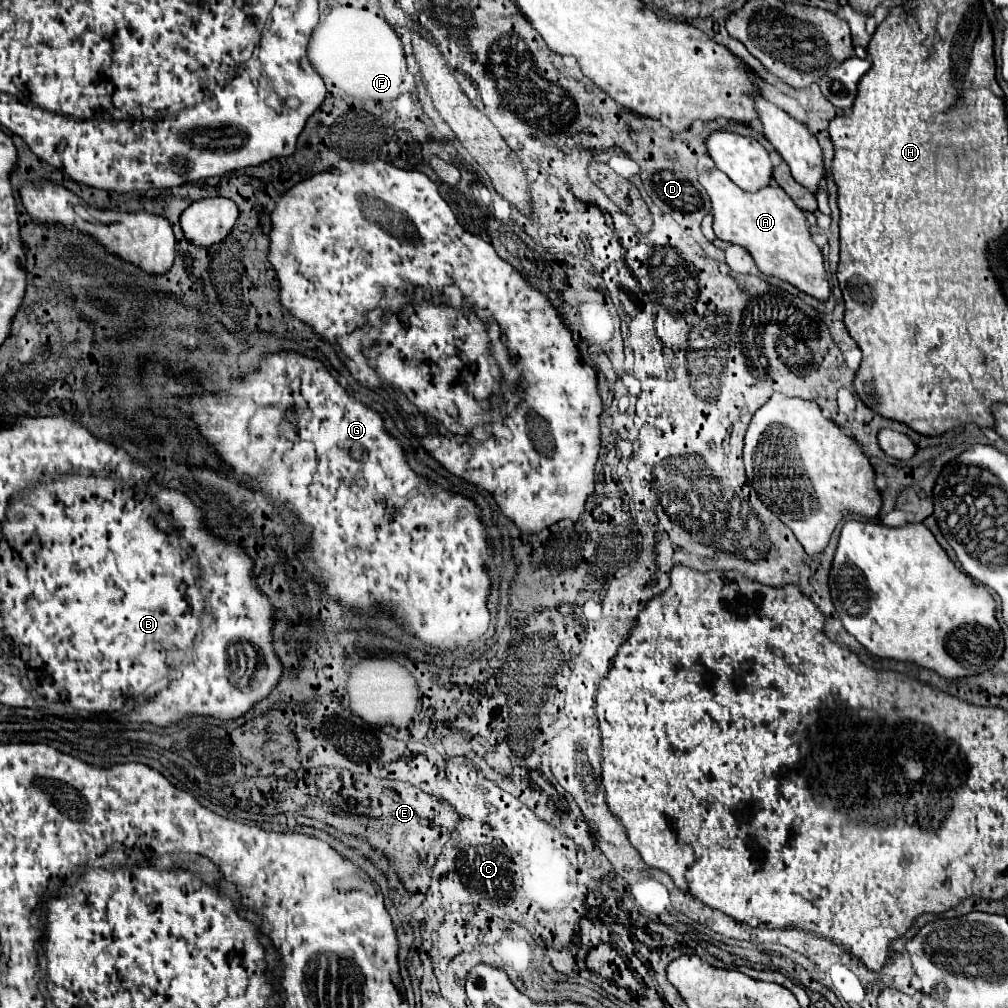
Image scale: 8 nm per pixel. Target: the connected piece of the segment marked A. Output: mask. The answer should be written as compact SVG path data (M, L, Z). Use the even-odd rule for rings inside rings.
M720 169L698 171L698 181L708 191L712 201L714 233L718 239L744 247L762 273L788 281L820 301L828 299L830 287L826 281L822 253L810 237L802 209L794 205L782 187L766 185L754 193L748 193L732 183L732 179Z

